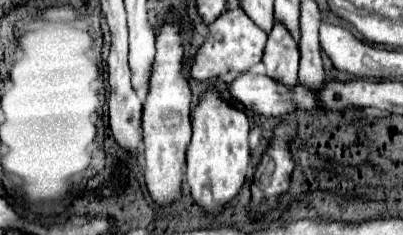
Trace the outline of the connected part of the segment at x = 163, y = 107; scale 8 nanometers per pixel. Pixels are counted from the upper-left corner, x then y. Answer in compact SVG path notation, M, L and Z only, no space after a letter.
M171 18L167 24L163 24L157 30L157 56L153 64L149 94L143 104L143 144L145 144L145 184L149 190L149 196L159 208L169 208L181 198L181 184L185 182L185 152L191 140L191 90L189 90L189 78L183 70L183 44L181 44L181 30L183 26Z

